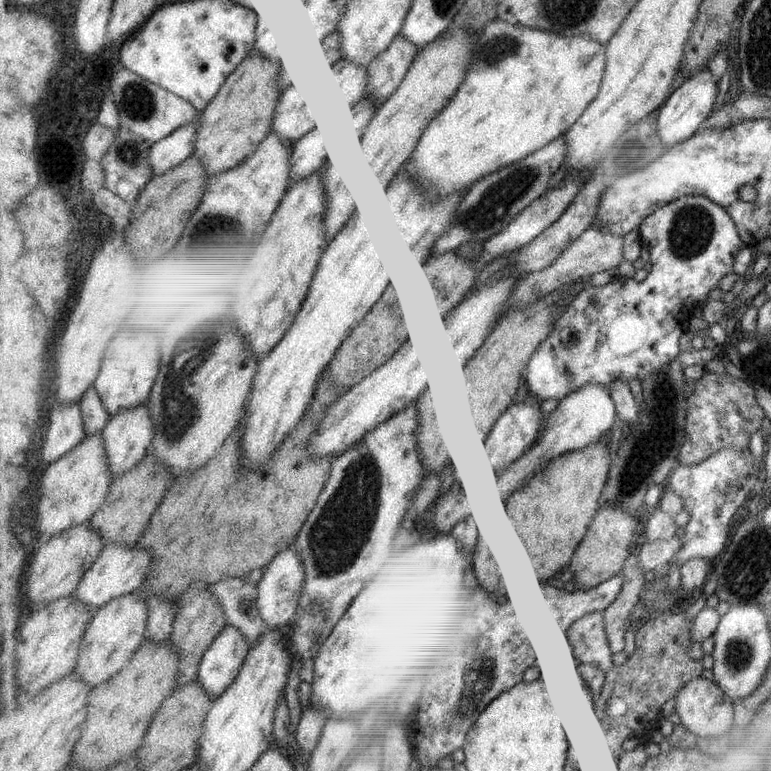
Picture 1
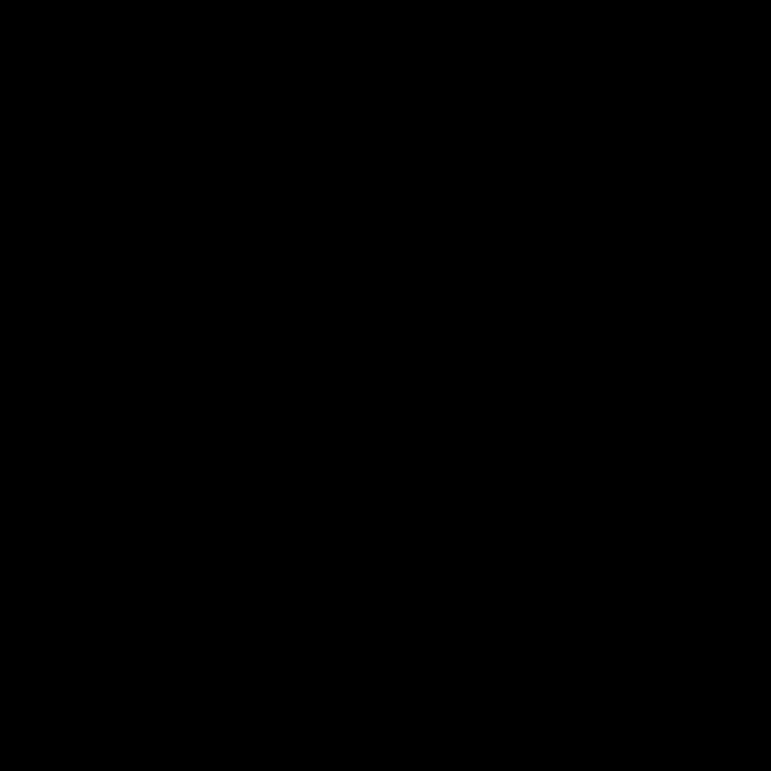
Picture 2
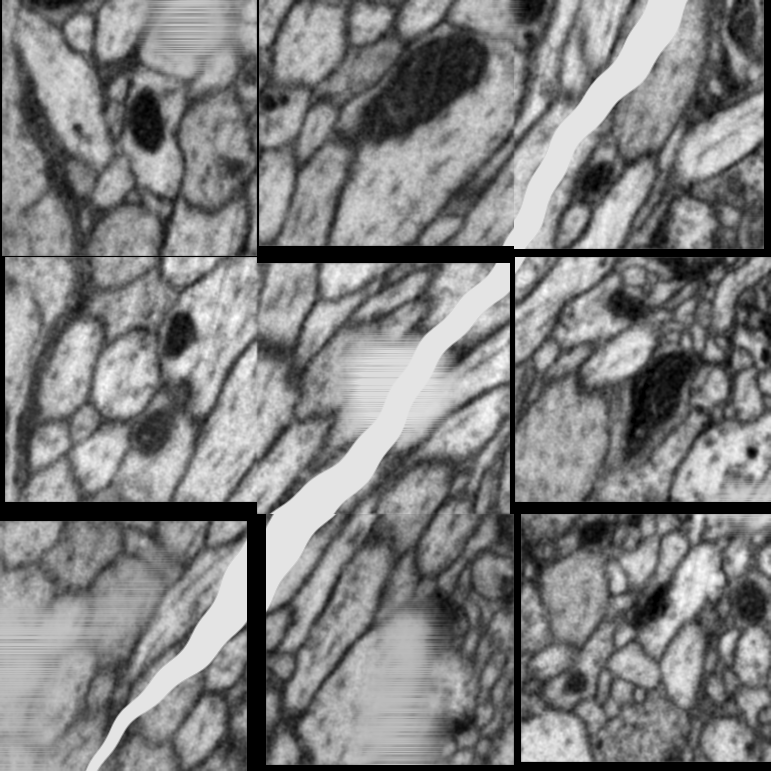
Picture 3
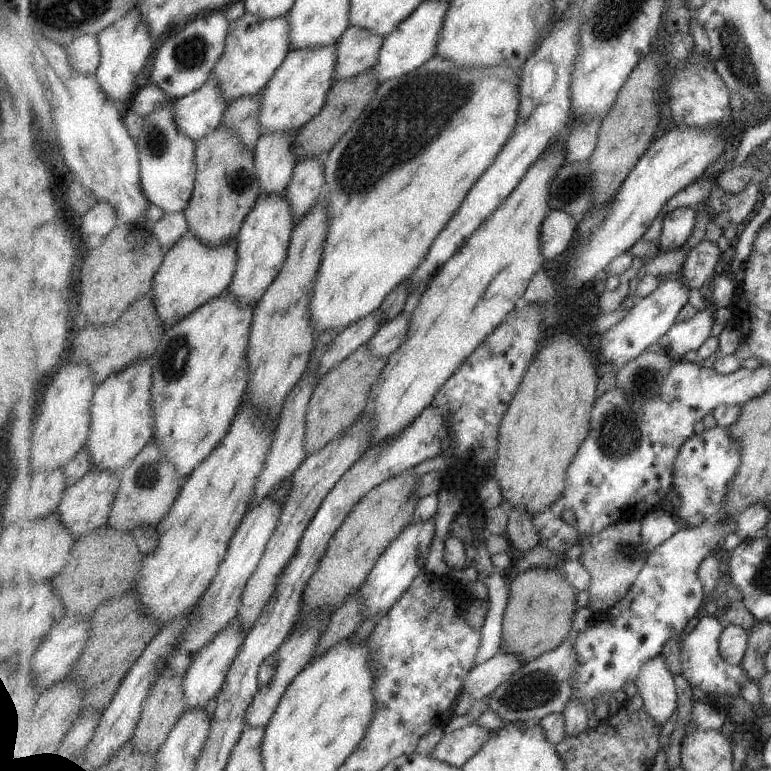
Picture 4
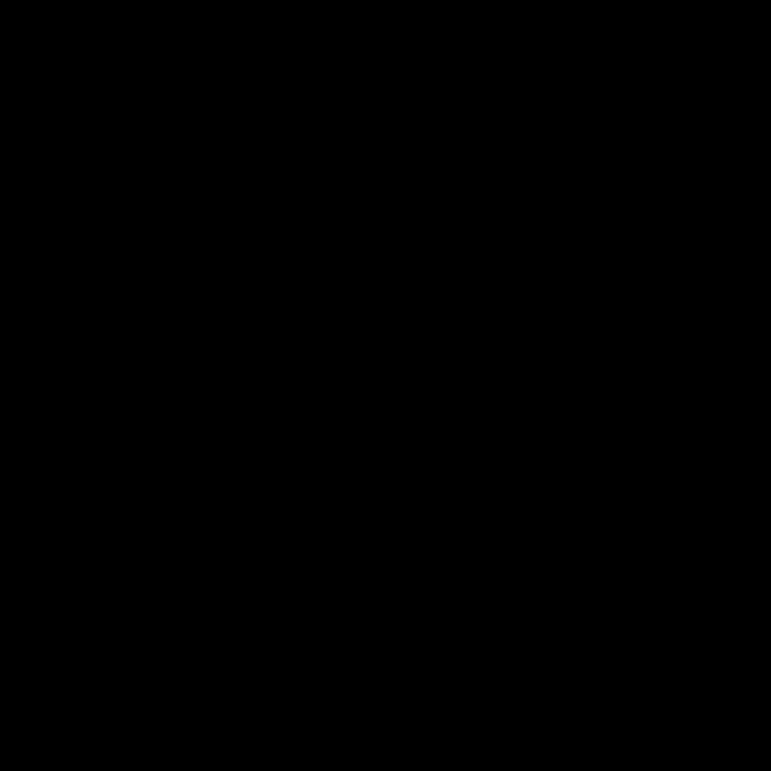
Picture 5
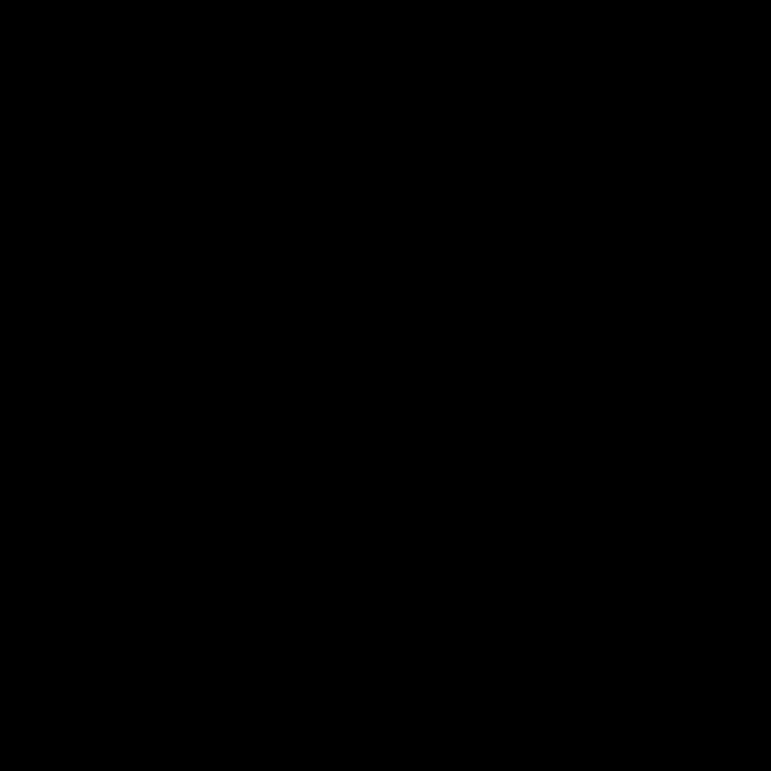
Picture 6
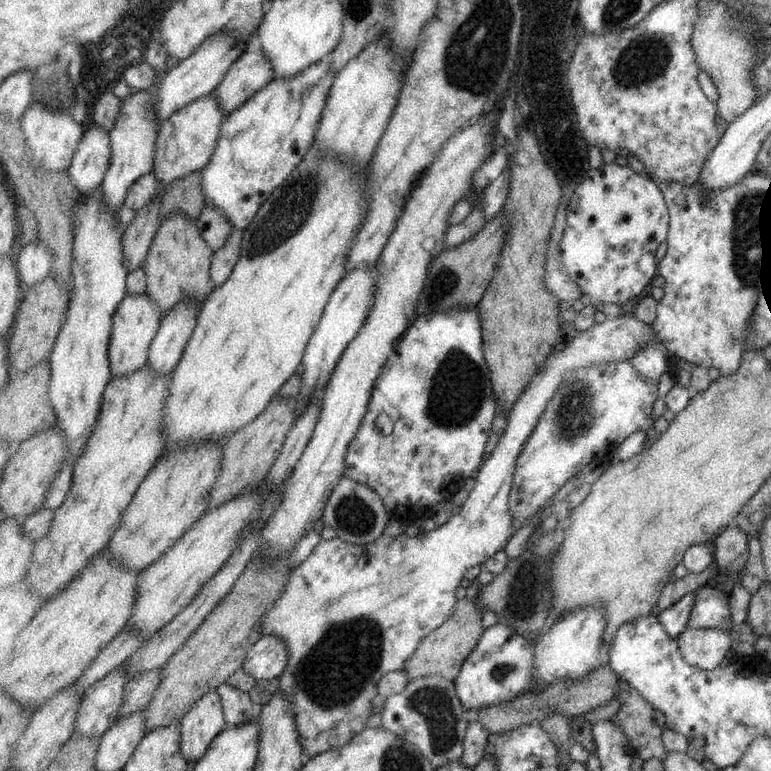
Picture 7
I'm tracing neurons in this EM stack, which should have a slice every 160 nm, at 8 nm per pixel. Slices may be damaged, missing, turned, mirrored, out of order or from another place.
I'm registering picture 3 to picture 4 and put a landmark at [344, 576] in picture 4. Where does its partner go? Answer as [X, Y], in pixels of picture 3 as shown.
[367, 581]

